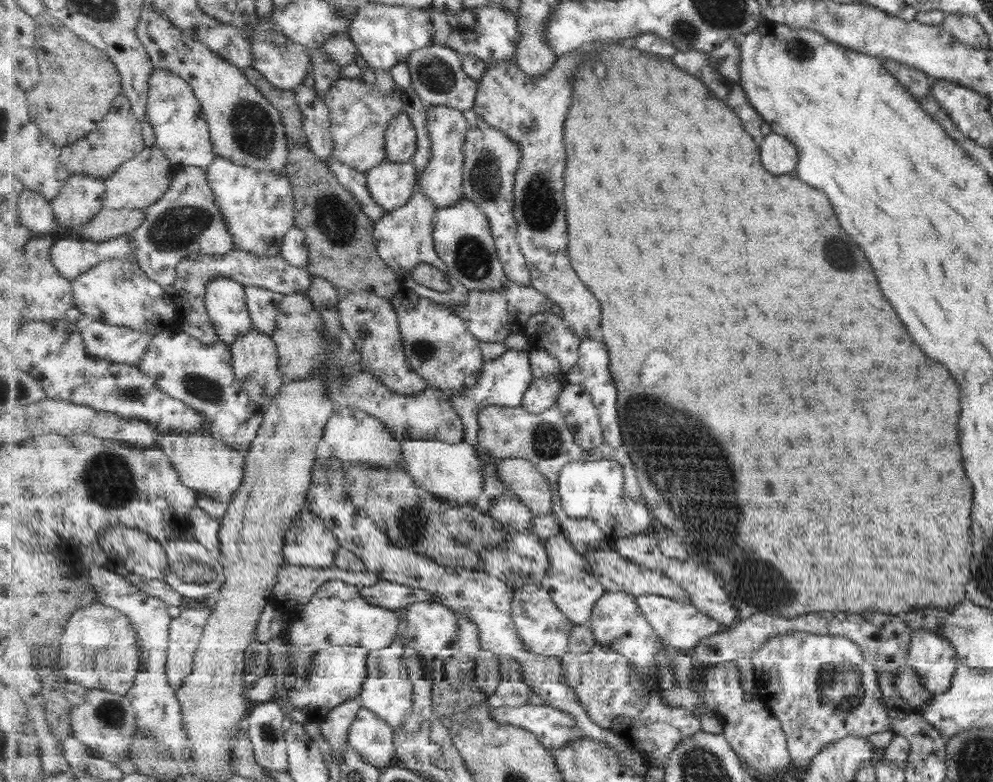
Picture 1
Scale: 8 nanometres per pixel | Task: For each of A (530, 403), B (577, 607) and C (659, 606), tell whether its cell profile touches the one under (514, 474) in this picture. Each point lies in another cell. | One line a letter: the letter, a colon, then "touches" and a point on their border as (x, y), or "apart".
A: apart
B: touches (543, 514)
C: apart

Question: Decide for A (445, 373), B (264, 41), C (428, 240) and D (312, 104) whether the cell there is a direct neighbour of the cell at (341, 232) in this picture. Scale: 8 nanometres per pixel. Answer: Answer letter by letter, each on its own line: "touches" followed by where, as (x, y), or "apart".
A: touches (397, 292)
B: touches (270, 81)
C: touches (384, 258)
D: touches (305, 131)

